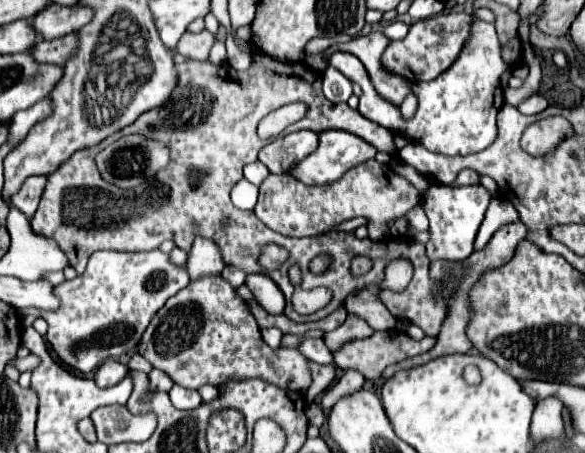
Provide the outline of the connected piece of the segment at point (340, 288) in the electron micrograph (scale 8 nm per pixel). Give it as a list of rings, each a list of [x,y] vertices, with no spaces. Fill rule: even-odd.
[[[255,45],[253,49],[253,57],[251,57],[251,67],[247,71],[235,71],[235,73],[227,73],[227,71],[221,71],[221,65],[215,65],[211,61],[183,61],[177,65],[177,87],[171,95],[171,99],[157,107],[155,109],[155,117],[151,121],[141,121],[141,117],[131,123],[129,127],[125,127],[121,133],[115,133],[115,137],[109,137],[105,141],[101,141],[99,147],[89,147],[85,151],[77,151],[69,161],[65,161],[55,173],[51,173],[47,177],[47,187],[43,191],[43,197],[41,197],[41,203],[35,211],[35,217],[31,219],[31,229],[33,233],[37,235],[43,235],[43,237],[49,237],[53,239],[59,249],[67,255],[69,259],[69,265],[81,275],[85,271],[85,265],[87,265],[87,259],[95,253],[95,251],[101,251],[101,249],[111,249],[111,251],[153,251],[157,249],[165,239],[171,239],[175,241],[175,245],[179,249],[183,249],[185,253],[191,251],[191,245],[193,245],[193,239],[195,235],[199,237],[205,237],[205,239],[211,239],[219,249],[221,249],[221,257],[225,261],[225,265],[235,265],[237,269],[245,271],[245,273],[267,273],[275,283],[277,287],[283,291],[285,299],[287,299],[287,305],[285,305],[285,315],[295,321],[295,323],[309,323],[309,321],[319,321],[323,317],[327,317],[331,311],[339,309],[347,295],[351,295],[353,291],[361,291],[361,289],[367,289],[371,285],[381,285],[383,281],[383,269],[387,265],[387,261],[393,261],[397,257],[407,257],[413,261],[413,267],[415,267],[415,275],[411,279],[411,283],[407,285],[407,289],[403,293],[393,293],[393,291],[385,291],[379,287],[379,293],[377,293],[377,299],[387,305],[387,309],[391,311],[391,315],[395,319],[403,319],[403,321],[409,321],[409,323],[415,323],[419,325],[425,335],[437,335],[439,329],[441,329],[441,323],[447,315],[447,295],[449,295],[449,289],[441,289],[439,283],[431,281],[429,279],[429,261],[427,261],[427,255],[425,255],[425,245],[419,243],[417,239],[411,239],[411,237],[403,237],[403,243],[399,237],[387,237],[387,239],[381,239],[381,241],[373,241],[373,239],[357,239],[353,233],[345,233],[345,231],[329,231],[329,233],[323,233],[323,235],[313,235],[313,237],[303,237],[303,239],[291,239],[291,237],[285,237],[285,235],[279,235],[271,229],[267,229],[267,225],[263,225],[257,215],[253,211],[243,211],[243,209],[237,209],[233,203],[231,203],[231,189],[233,185],[243,179],[243,165],[251,163],[251,161],[257,161],[257,153],[261,147],[265,147],[267,143],[271,143],[275,137],[271,139],[259,139],[257,135],[257,123],[269,115],[271,111],[287,105],[287,103],[293,103],[293,101],[303,101],[309,105],[309,111],[305,115],[305,119],[289,125],[285,131],[279,133],[279,137],[283,135],[289,135],[293,131],[301,131],[301,129],[311,129],[311,131],[329,131],[329,129],[339,129],[339,131],[349,131],[353,135],[359,135],[363,139],[367,139],[375,149],[379,151],[387,151],[389,155],[395,155],[395,145],[393,145],[393,135],[383,129],[381,125],[370,121],[363,117],[357,110],[351,109],[347,103],[334,104],[329,100],[325,99],[323,91],[321,91],[321,73],[311,69],[309,65],[305,63],[285,63],[285,61],[279,61],[275,57],[271,57],[269,53],[265,53],[261,47]],[[131,133],[137,133],[137,135],[143,135],[147,139],[155,139],[155,141],[161,141],[161,143],[169,143],[169,163],[165,169],[159,171],[159,175],[137,187],[137,189],[119,189],[111,183],[107,183],[99,169],[95,167],[95,155],[99,151],[103,151],[107,145],[111,145],[113,141],[117,141],[119,137],[123,135],[131,135]],[[265,243],[277,243],[285,249],[289,249],[291,253],[291,259],[281,267],[281,269],[275,269],[275,271],[267,271],[263,267],[257,265],[257,251],[265,245]],[[319,253],[329,253],[333,257],[333,263],[331,267],[327,269],[327,273],[323,275],[313,275],[309,271],[309,261],[319,255]],[[353,255],[367,255],[373,259],[373,269],[363,275],[363,277],[351,277],[351,271],[349,271],[349,263],[353,259]],[[291,265],[299,265],[301,269],[301,289],[315,289],[315,287],[327,287],[333,291],[333,299],[327,307],[311,313],[309,317],[303,317],[303,315],[297,315],[291,307],[291,295],[293,295],[293,283],[289,281],[289,267]]]

